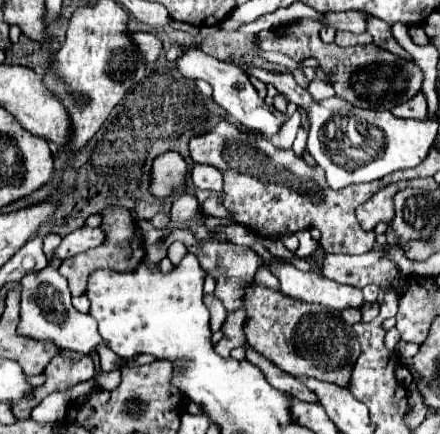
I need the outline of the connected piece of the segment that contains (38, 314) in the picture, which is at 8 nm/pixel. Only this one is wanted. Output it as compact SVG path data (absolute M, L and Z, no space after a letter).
M53 260L47 264L47 268L23 276L23 280L19 282L19 292L21 292L19 334L33 340L53 342L59 348L89 354L95 346L106 345L106 343L97 332L95 320L89 314L81 314L71 306L67 280L57 272L57 268L59 268L59 260Z

